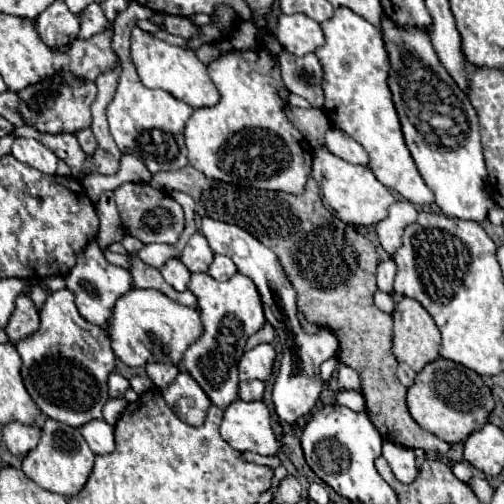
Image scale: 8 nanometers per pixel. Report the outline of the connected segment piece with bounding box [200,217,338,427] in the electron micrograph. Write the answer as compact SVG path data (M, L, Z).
M202 217L200 231L208 239L212 251L218 255L230 257L236 263L238 271L250 277L260 293L264 315L274 325L284 347L280 369L276 373L276 381L272 389L272 401L274 401L278 421L284 427L292 427L298 423L300 417L306 417L316 409L322 395L322 385L324 385L320 379L320 365L338 353L338 339L334 337L332 331L326 331L326 329L320 329L314 335L306 335L302 331L298 323L298 311L296 311L296 291L292 283L288 281L286 273L282 271L278 257L268 247L264 247L256 237L252 237L248 231L244 231L238 225L216 221L210 217Z

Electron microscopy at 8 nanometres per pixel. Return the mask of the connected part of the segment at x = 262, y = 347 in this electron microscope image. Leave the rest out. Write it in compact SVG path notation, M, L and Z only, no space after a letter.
M260 343L254 349L246 351L238 363L240 381L246 381L246 379L266 381L272 373L274 357L276 357L276 351L270 343Z

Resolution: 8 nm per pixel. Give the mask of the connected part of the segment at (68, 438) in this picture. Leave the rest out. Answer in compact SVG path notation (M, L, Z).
M46 419L44 427L42 427L40 443L36 445L36 449L32 449L22 459L22 471L32 481L36 481L40 487L44 487L46 491L60 493L64 497L72 497L72 495L76 495L84 487L88 475L92 473L94 457L96 455L90 451L90 447L84 441L80 429L74 429L70 425Z

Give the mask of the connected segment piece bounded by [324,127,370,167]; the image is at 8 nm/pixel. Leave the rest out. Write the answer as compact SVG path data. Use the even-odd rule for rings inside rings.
M330 127L328 131L326 131L326 141L324 141L324 145L326 145L326 149L330 151L330 153L334 153L336 157L340 157L340 159L344 159L344 161L348 161L348 163L354 163L354 165L368 165L368 153L366 153L366 149L358 143L358 141L354 141L350 135L346 135L346 133L342 133L340 129L336 129L336 127Z

